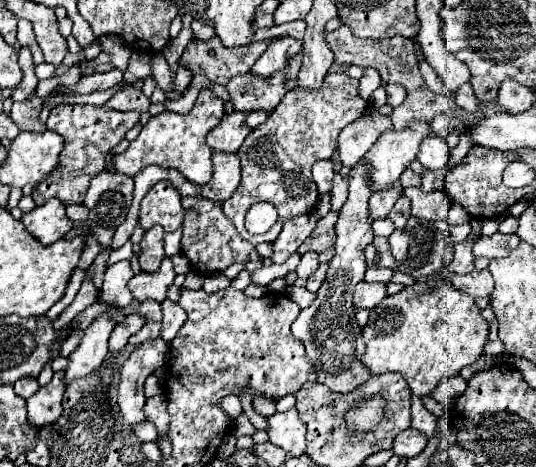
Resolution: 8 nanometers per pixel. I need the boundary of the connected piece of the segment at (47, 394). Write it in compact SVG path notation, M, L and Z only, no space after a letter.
M54 372L54 378L42 386L34 396L30 396L26 400L26 408L28 408L28 420L38 426L44 428L48 424L52 424L54 420L58 420L60 412L62 412L62 396L64 396L64 372Z

